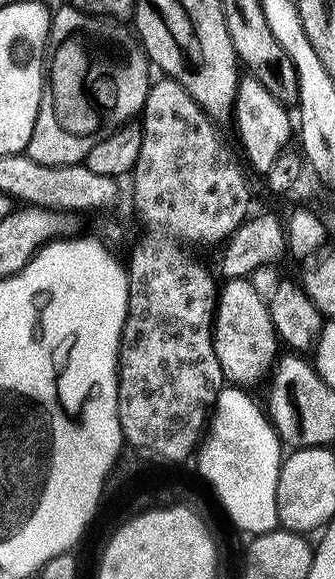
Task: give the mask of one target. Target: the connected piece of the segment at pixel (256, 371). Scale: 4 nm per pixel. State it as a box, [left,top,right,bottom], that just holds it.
[213,278,279,386]

